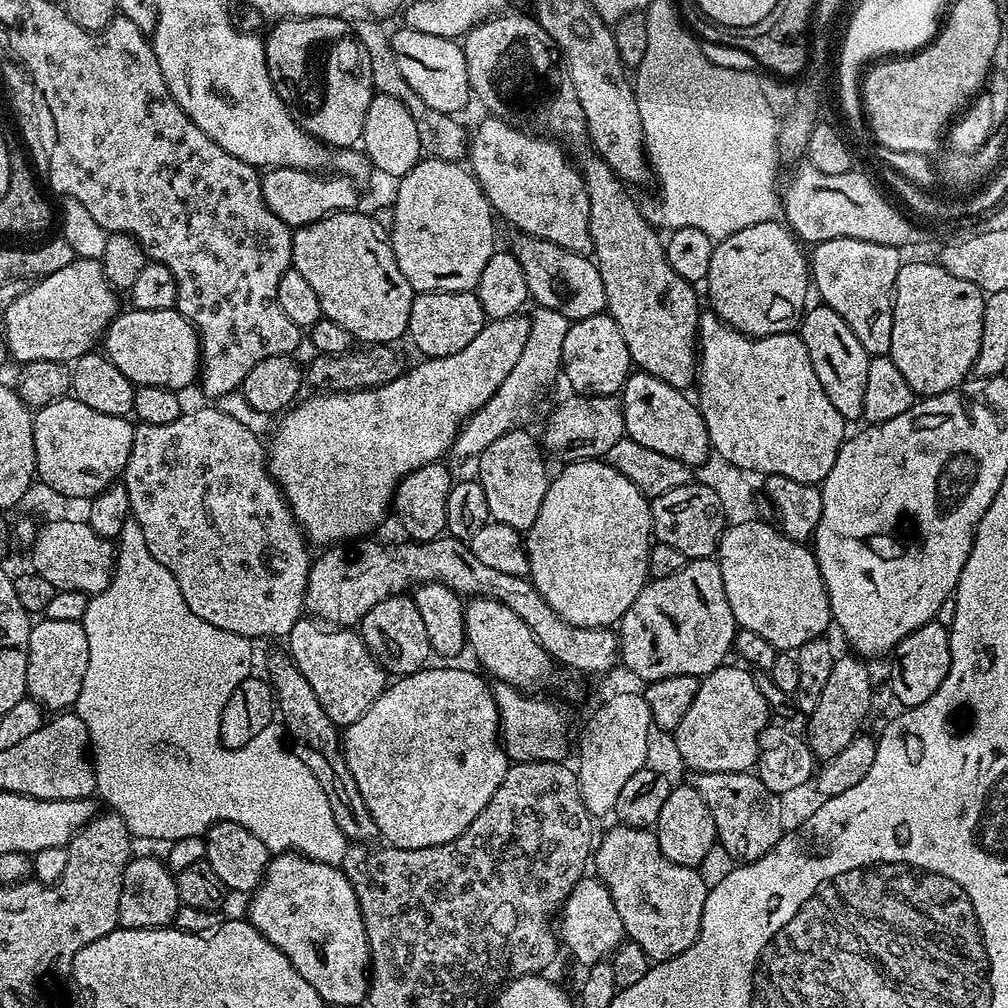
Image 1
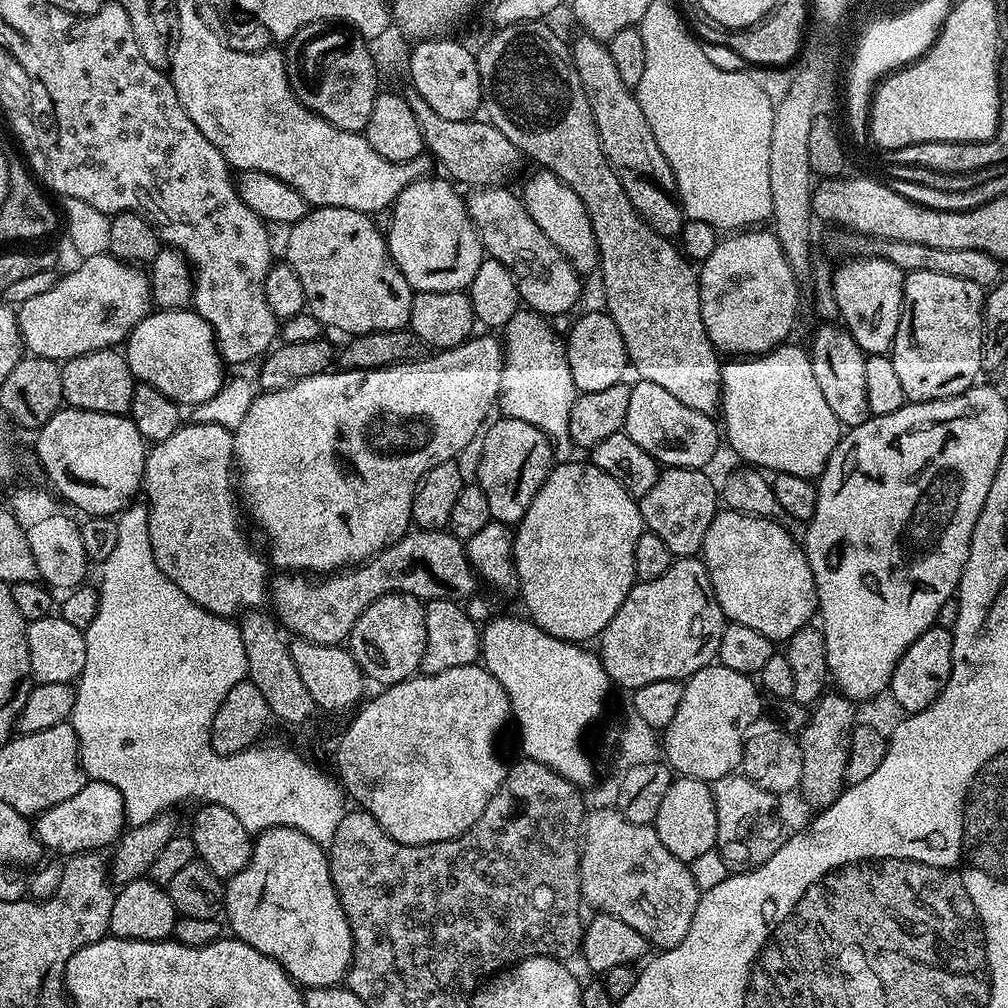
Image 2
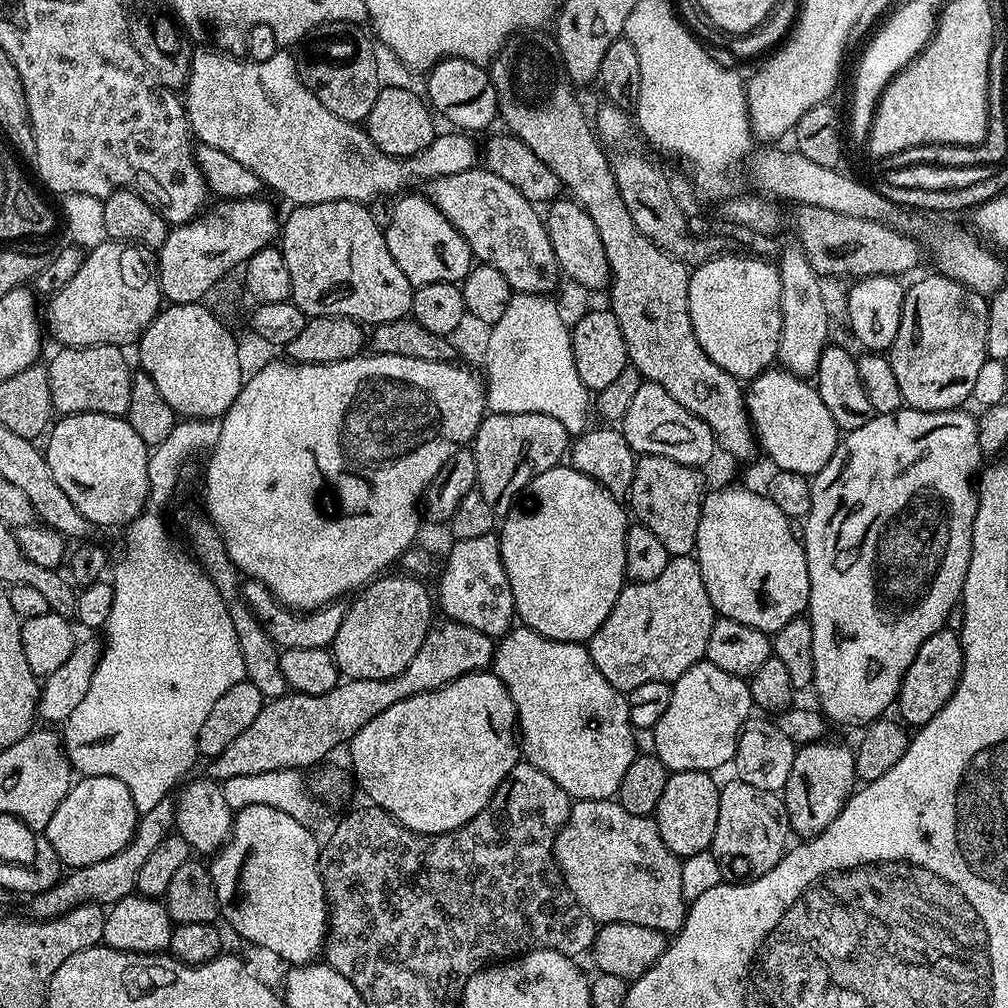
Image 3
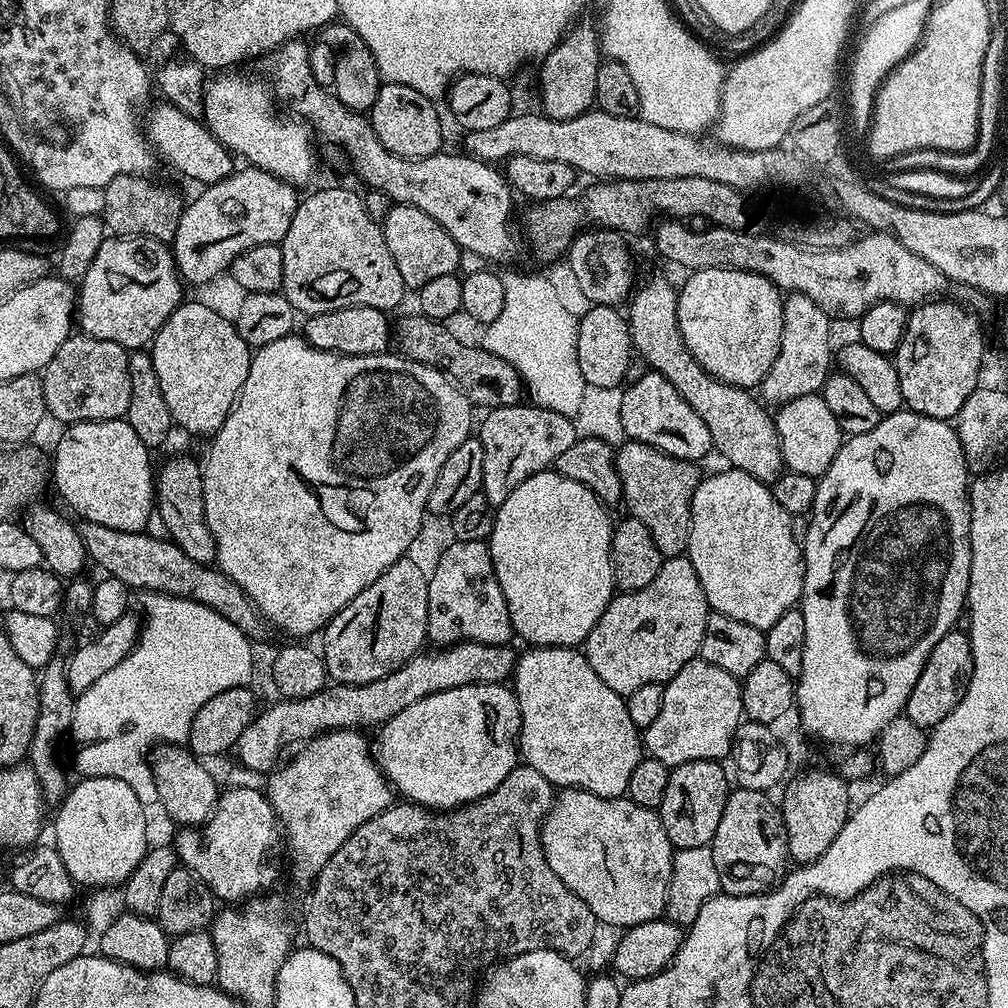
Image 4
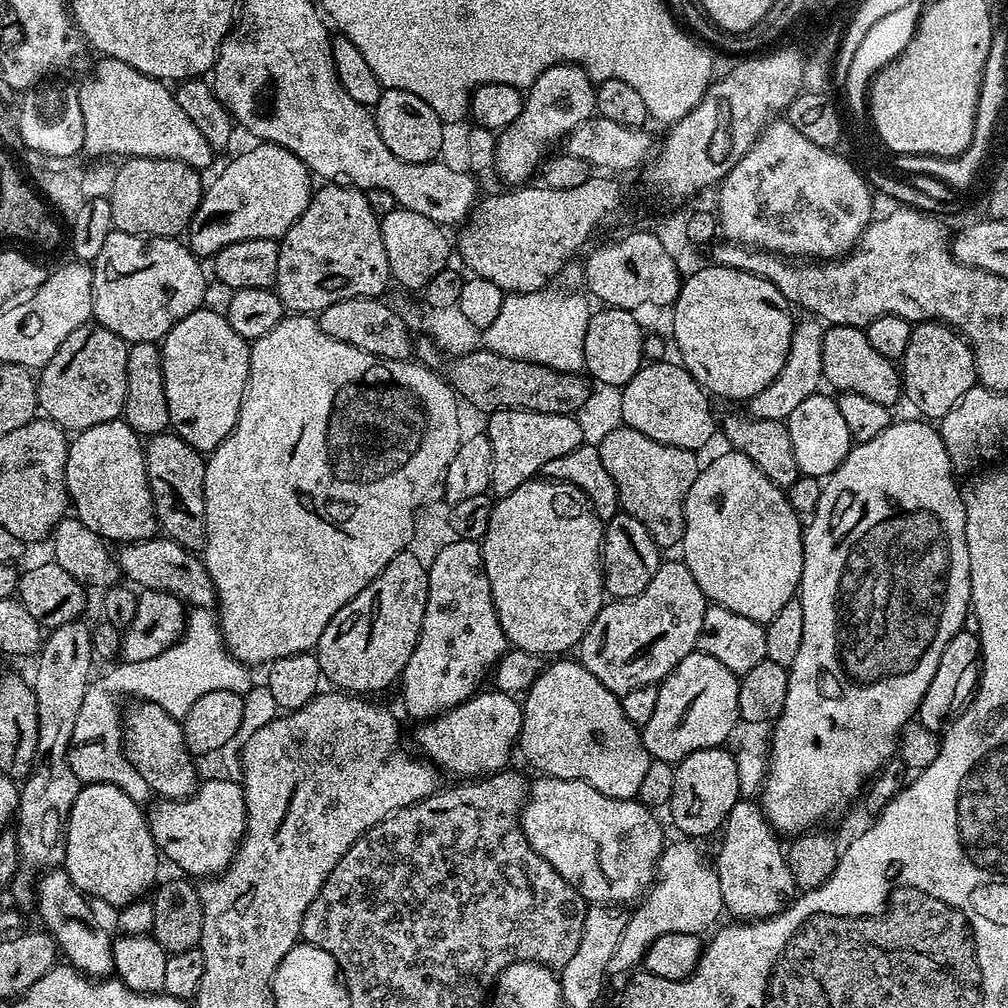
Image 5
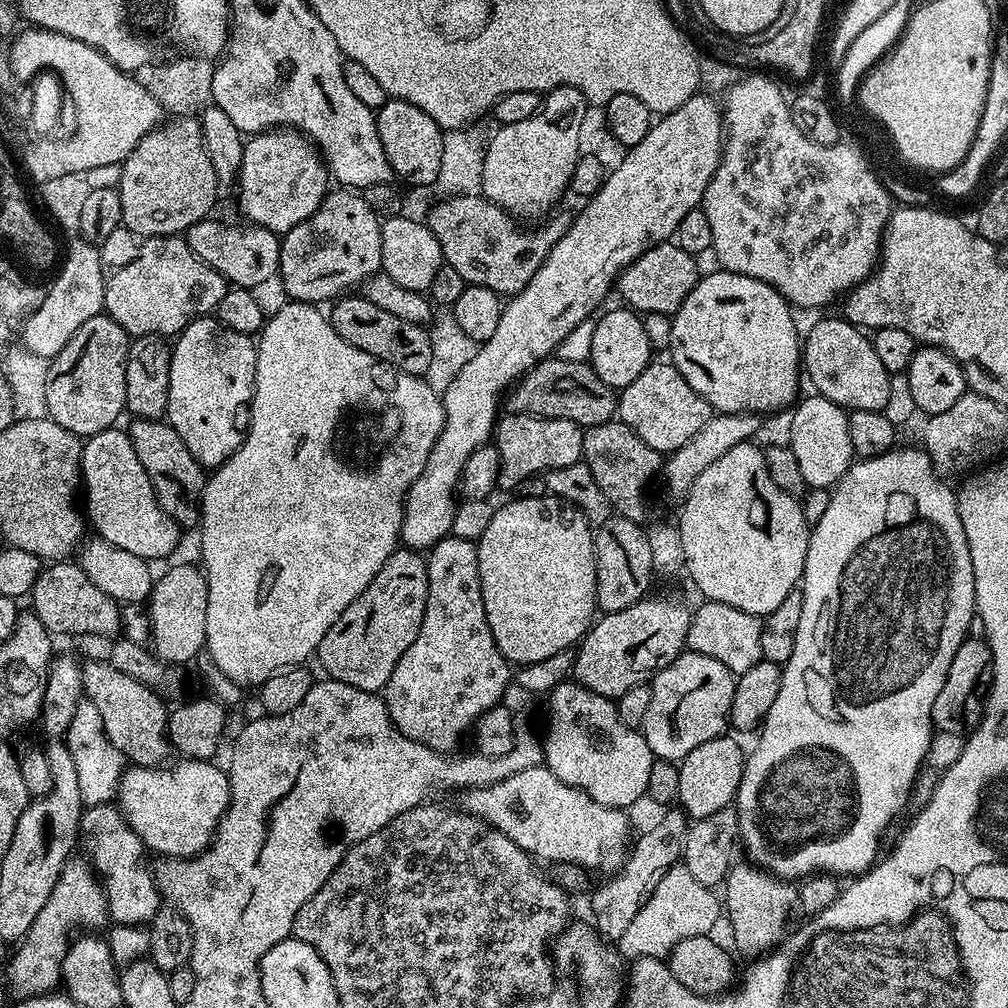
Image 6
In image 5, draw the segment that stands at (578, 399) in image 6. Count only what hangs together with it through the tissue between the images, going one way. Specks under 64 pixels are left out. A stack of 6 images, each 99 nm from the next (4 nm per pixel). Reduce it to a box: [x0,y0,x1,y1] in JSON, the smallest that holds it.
[446,350,590,414]

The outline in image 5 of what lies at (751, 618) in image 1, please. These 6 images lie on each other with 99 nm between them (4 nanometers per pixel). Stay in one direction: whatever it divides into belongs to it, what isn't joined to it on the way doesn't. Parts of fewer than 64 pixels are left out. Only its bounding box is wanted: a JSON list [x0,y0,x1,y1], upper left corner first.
[683,451,804,625]

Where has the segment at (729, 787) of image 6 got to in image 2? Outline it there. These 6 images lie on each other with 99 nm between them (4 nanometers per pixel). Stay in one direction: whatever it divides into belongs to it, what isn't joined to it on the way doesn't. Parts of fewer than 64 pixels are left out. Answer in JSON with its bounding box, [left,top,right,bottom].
[654,775,718,862]

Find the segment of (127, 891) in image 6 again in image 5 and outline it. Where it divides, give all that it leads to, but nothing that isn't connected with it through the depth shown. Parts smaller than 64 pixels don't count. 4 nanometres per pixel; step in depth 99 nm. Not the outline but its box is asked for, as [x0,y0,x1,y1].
[62,784,162,910]

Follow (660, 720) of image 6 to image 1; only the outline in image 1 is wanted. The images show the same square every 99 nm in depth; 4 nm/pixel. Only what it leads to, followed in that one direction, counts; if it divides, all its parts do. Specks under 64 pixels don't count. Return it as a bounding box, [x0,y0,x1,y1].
[674,666,770,773]

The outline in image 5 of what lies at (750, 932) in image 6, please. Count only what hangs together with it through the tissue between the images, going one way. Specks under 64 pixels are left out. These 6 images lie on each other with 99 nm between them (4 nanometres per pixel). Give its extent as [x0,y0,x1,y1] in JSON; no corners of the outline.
[714,800,795,920]

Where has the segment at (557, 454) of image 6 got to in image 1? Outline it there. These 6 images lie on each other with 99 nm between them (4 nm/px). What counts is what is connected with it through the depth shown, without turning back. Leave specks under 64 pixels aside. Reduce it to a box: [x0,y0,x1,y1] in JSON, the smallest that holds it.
[478,427,550,534]

